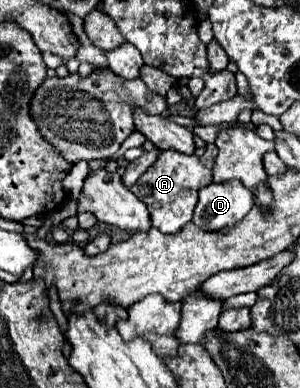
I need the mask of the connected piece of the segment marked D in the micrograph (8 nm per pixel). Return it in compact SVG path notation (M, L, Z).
M237 180L209 184L199 190L193 224L207 232L219 232L239 224L253 208L253 194Z

